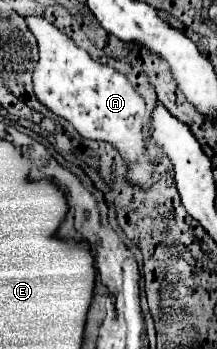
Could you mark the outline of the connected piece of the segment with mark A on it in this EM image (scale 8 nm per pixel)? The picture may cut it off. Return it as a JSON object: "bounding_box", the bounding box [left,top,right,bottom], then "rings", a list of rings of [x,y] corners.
{"bounding_box":[25,16,151,186],"rings":[[[27,16],[25,20],[27,20],[27,26],[35,34],[37,44],[39,44],[39,62],[35,66],[35,72],[33,72],[35,96],[51,112],[55,112],[57,116],[69,120],[83,138],[111,142],[123,154],[123,158],[129,162],[127,178],[131,182],[135,182],[135,184],[149,186],[151,184],[151,162],[149,162],[149,158],[145,154],[145,144],[143,144],[143,134],[141,134],[143,116],[145,116],[145,102],[143,102],[143,98],[135,92],[135,88],[129,84],[129,80],[123,74],[119,74],[119,72],[111,70],[109,66],[103,66],[101,62],[93,60],[85,50],[77,48],[65,34],[61,34],[47,20],[43,20],[39,16]]]}

